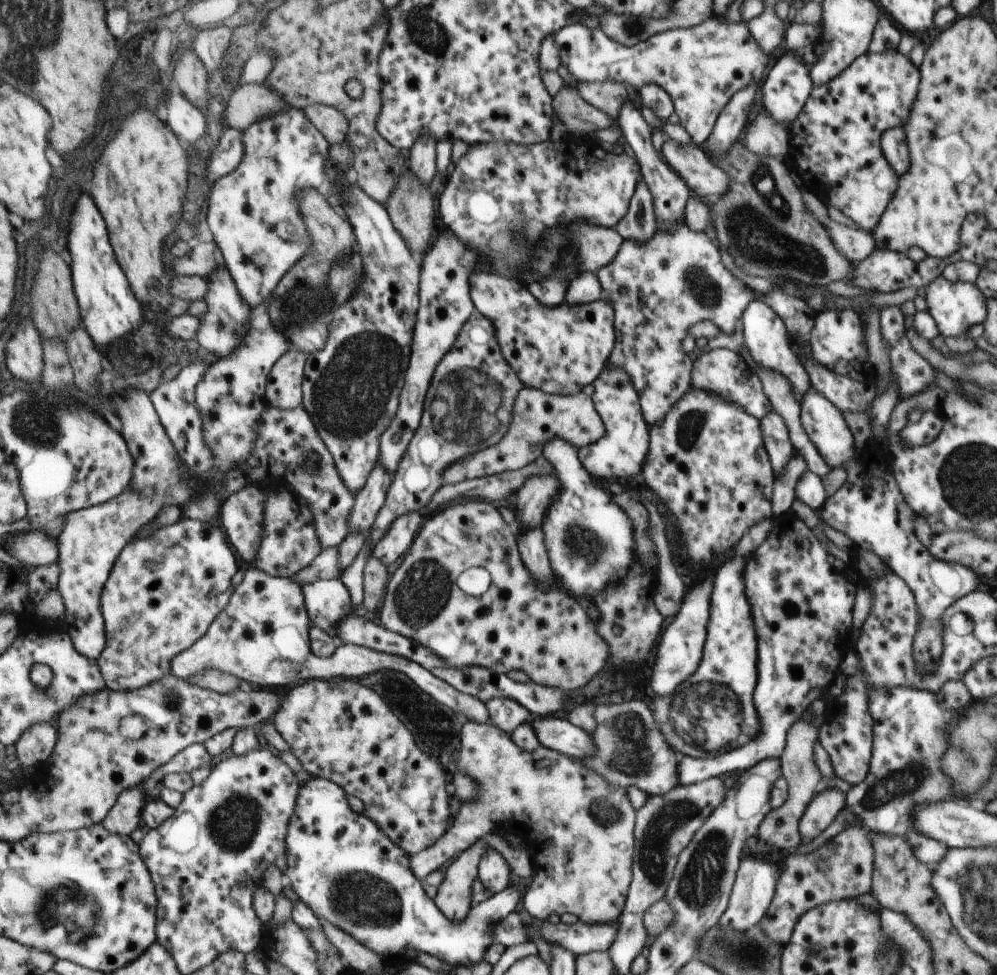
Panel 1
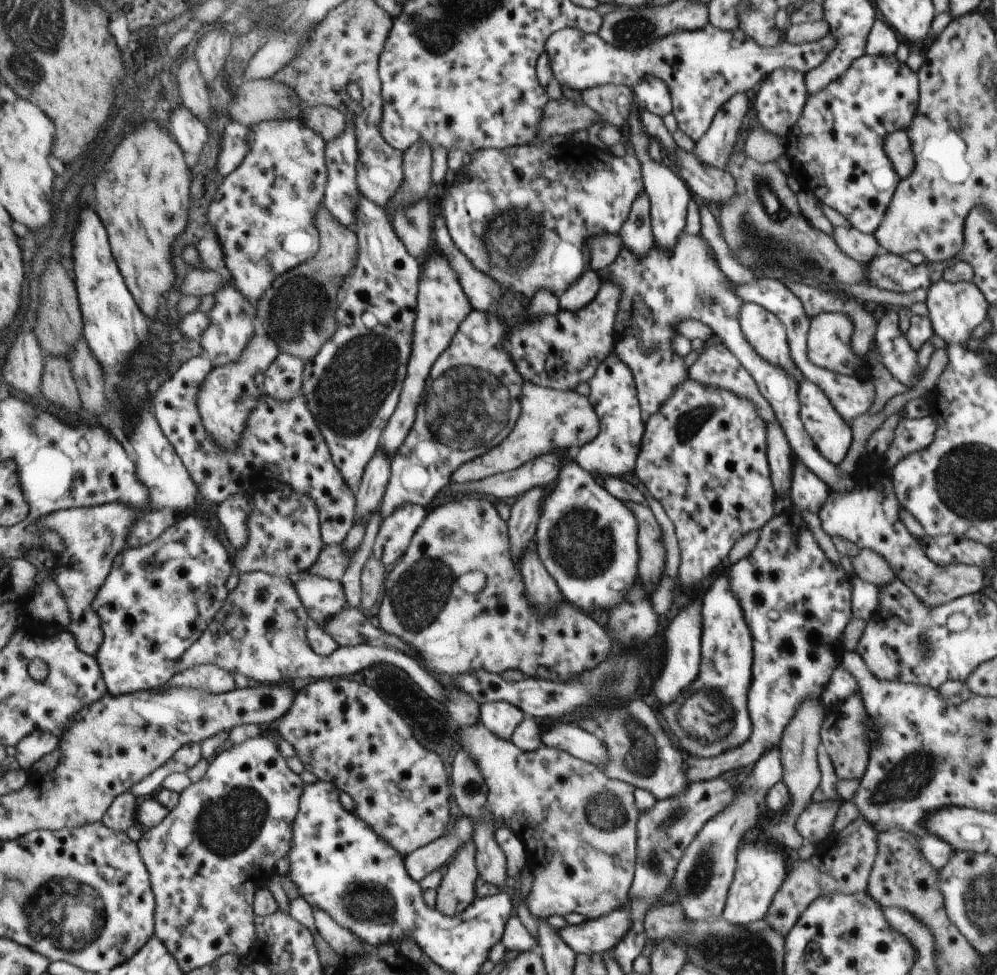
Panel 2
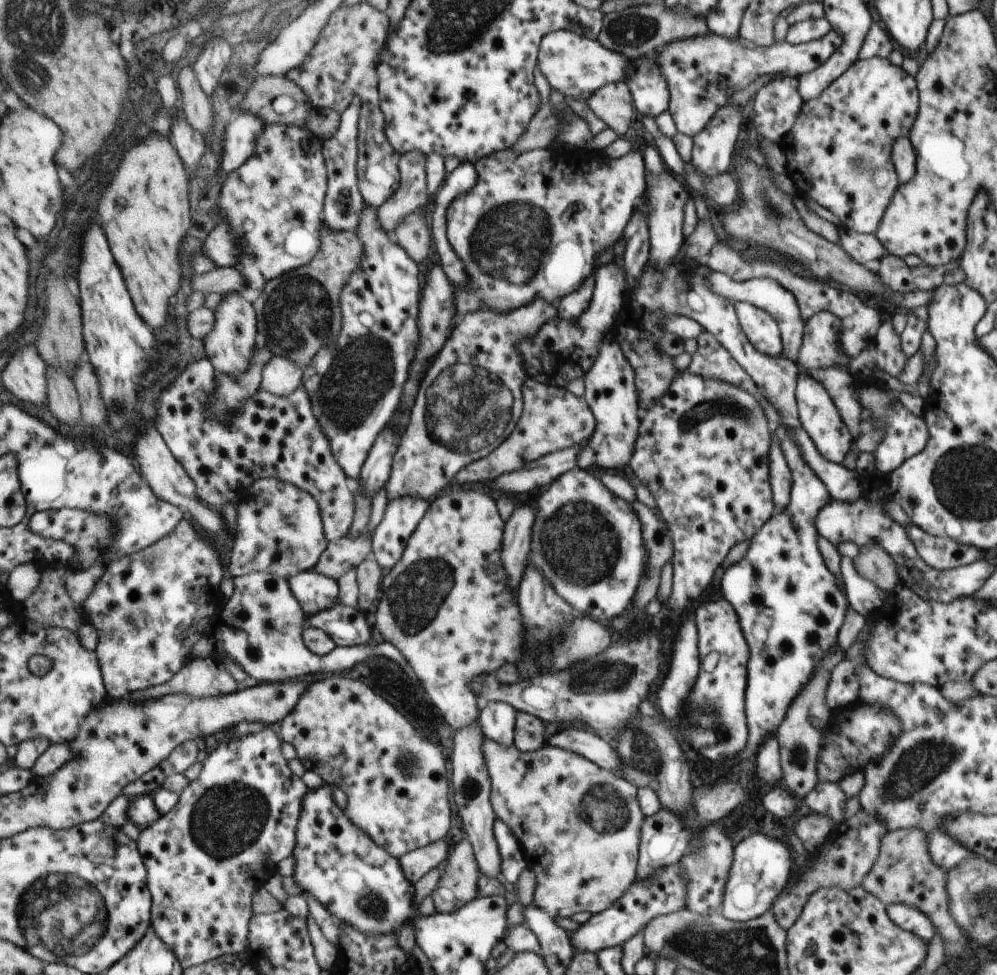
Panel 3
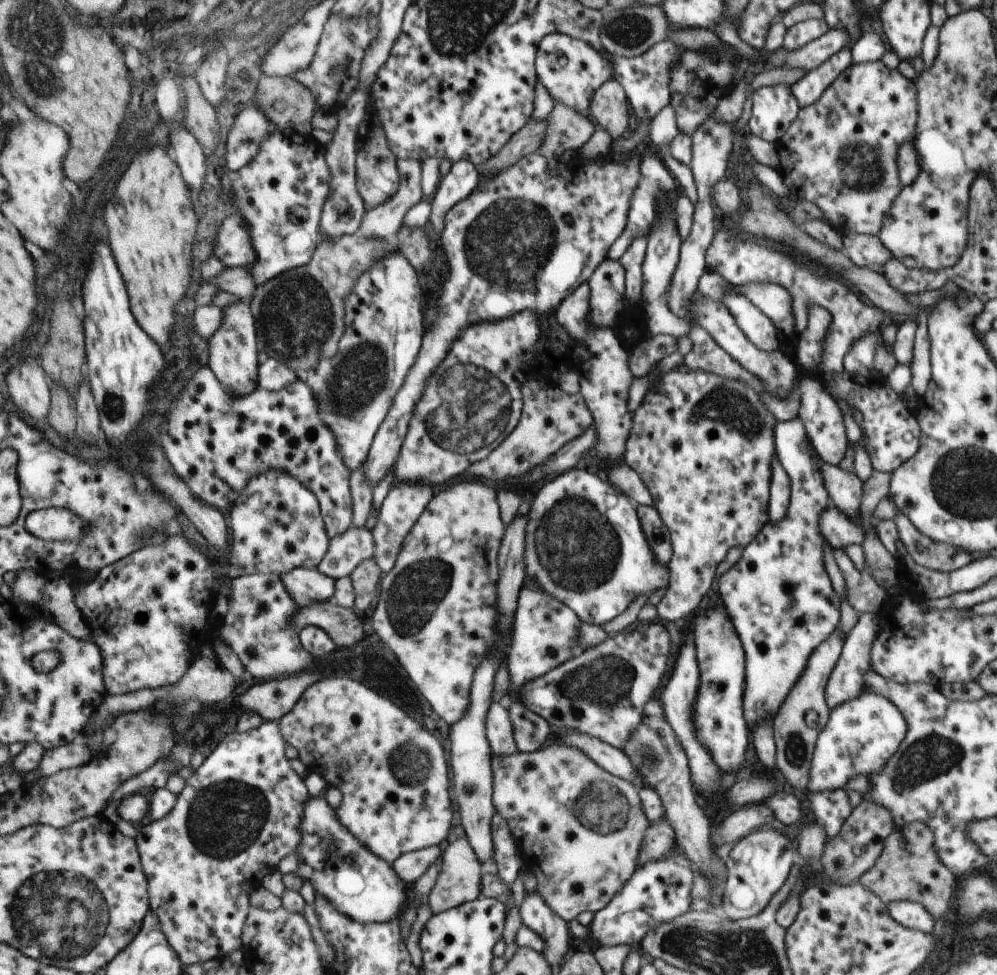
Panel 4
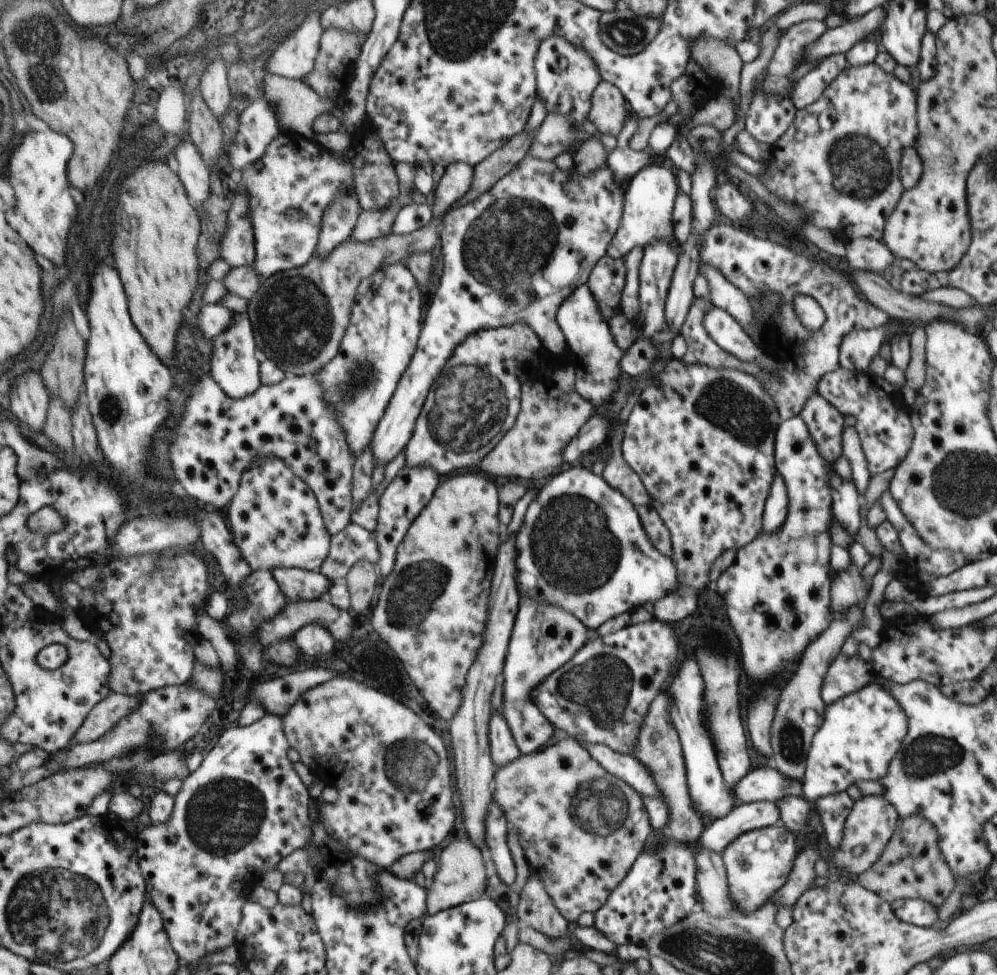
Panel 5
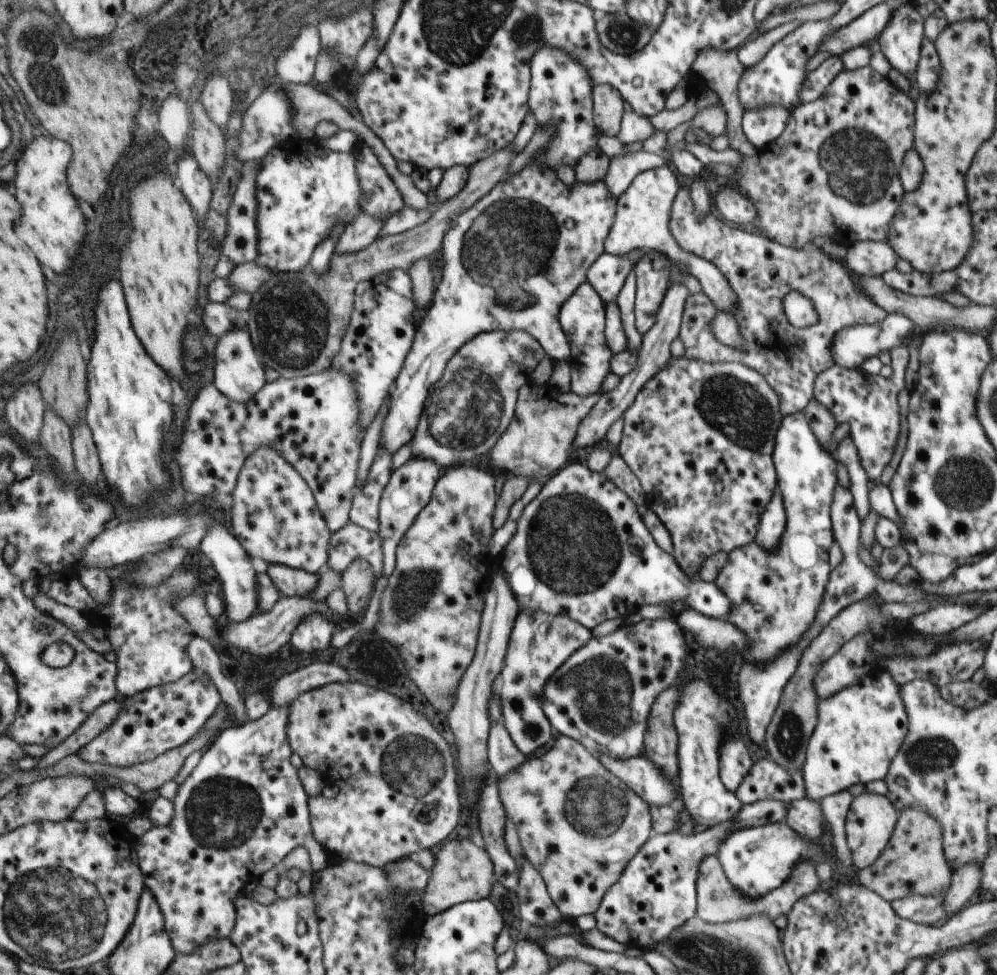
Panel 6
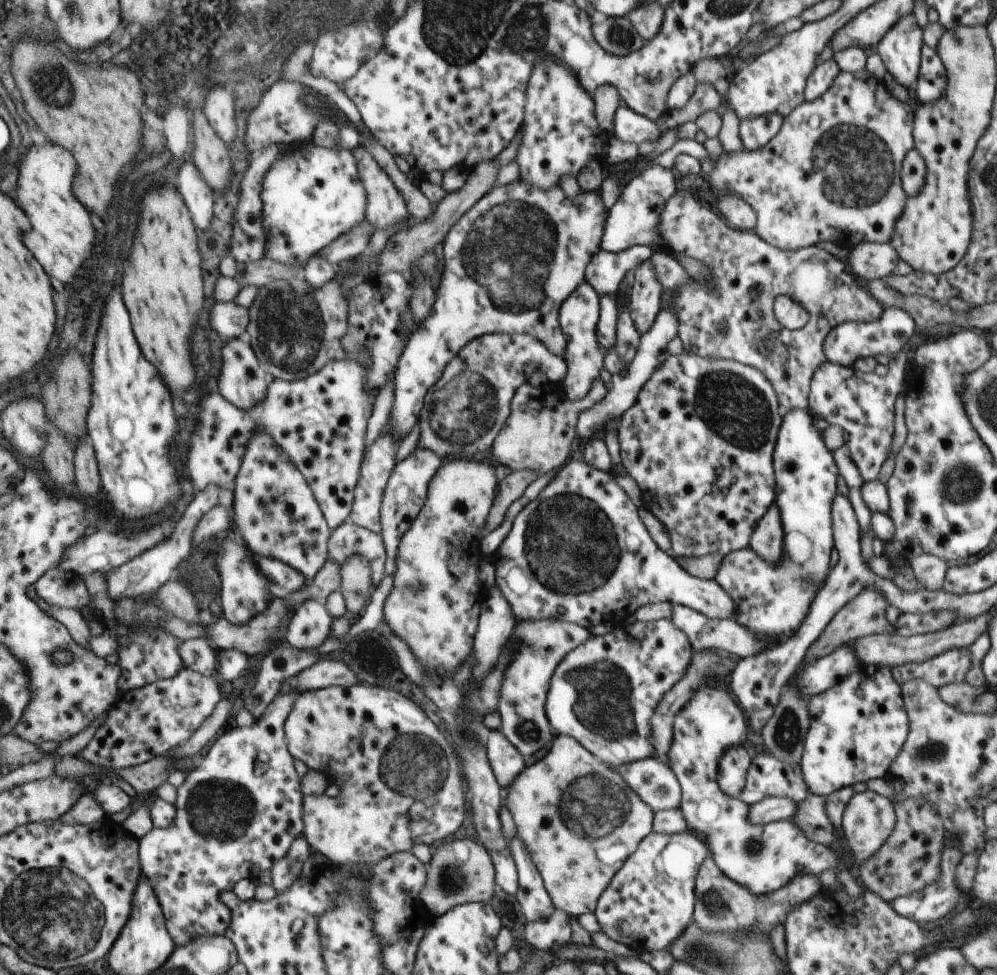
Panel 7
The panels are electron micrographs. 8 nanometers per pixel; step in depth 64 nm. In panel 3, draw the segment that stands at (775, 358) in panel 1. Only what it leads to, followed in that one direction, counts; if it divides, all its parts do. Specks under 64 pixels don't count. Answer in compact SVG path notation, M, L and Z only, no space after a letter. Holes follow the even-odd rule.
M734 301L734 306L749 342L761 354L782 357L782 340L776 320L750 302Z

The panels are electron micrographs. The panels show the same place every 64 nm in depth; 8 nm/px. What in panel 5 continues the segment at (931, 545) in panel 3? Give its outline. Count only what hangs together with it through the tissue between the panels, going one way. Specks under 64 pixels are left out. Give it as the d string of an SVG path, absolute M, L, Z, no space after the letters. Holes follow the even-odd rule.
M884 492L876 505L882 506L888 521L900 532L901 546L904 553L917 563L919 568L930 571L936 576L947 576L962 568L967 563L966 556L944 550L933 550L918 536L914 526L904 517L902 510L895 504L889 492Z

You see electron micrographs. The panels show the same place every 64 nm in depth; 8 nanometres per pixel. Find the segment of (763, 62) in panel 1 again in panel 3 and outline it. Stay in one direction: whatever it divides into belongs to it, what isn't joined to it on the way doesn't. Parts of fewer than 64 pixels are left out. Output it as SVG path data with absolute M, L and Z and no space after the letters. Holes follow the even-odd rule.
M832 28L825 37L800 45L790 45L788 41L774 43L770 46L758 46L746 41L742 36L737 40L729 40L709 32L705 36L680 40L662 46L656 52L657 64L660 73L666 80L669 92L669 112L672 114L677 132L693 138L708 125L708 122L716 115L716 112L727 104L727 101L740 90L748 87L757 77L777 73L788 74L790 77L800 77L818 69L824 62L833 57L836 50L841 49L845 39ZM572 31L548 33L541 47L540 73L547 79L554 91L565 98L587 100L596 90L610 83L624 82L625 70L632 61L616 51L600 44L598 40L588 39Z

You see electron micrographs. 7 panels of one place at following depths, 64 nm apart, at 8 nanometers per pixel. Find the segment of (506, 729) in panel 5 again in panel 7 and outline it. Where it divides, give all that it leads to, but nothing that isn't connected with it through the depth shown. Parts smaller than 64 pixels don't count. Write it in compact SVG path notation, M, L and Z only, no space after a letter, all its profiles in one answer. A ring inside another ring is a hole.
M490 730L485 747L488 762L504 793L514 778L524 770L524 758L501 730Z

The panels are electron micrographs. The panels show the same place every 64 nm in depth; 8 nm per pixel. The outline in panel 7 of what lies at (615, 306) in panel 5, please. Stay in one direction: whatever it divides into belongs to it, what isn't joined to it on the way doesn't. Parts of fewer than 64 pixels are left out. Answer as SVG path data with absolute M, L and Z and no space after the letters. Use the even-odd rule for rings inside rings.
M632 246L619 253L601 249L585 270L585 282L599 296L616 296L630 270L646 262L655 252L649 246Z

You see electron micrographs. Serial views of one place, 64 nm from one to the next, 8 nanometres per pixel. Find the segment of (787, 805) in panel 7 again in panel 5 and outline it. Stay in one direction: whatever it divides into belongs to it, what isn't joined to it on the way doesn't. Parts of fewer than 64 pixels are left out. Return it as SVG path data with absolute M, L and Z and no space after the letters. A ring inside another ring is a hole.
M768 801L740 803L733 813L716 819L702 832L702 836L698 838L698 846L690 846L665 836L664 840L658 842L656 850L646 850L639 855L625 880L613 890L605 906L595 914L594 928L616 946L628 944L647 946L654 934L665 933L670 926L677 925L682 918L690 917L690 914L698 908L697 874L700 870L697 866L698 848L720 854L738 836L779 823L776 803Z

